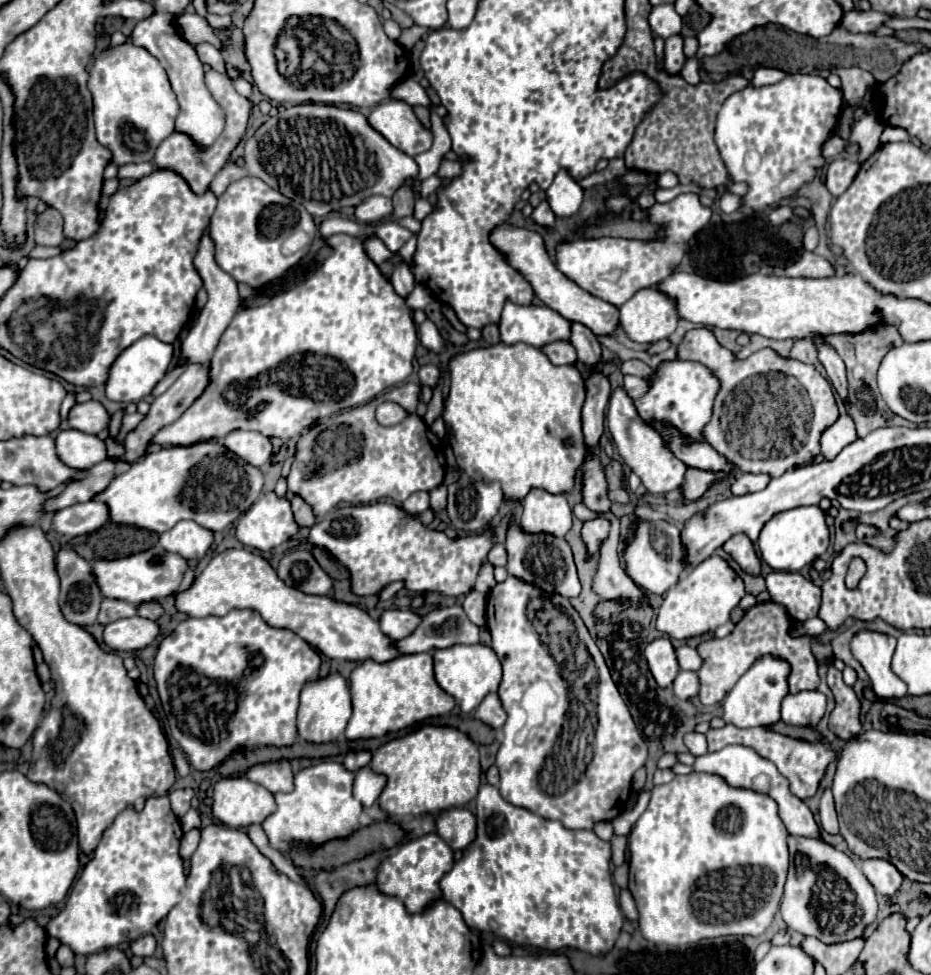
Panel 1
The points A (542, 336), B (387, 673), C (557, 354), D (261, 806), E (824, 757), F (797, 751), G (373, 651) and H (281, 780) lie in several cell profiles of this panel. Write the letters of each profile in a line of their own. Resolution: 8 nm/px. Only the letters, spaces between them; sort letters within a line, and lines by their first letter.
A
B
C
D
E F
G
H

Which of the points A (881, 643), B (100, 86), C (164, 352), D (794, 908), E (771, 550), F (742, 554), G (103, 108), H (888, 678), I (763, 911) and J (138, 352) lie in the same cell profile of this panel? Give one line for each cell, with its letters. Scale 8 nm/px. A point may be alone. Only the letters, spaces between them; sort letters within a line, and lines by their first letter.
A H
B G
C J
D
E
F
I

